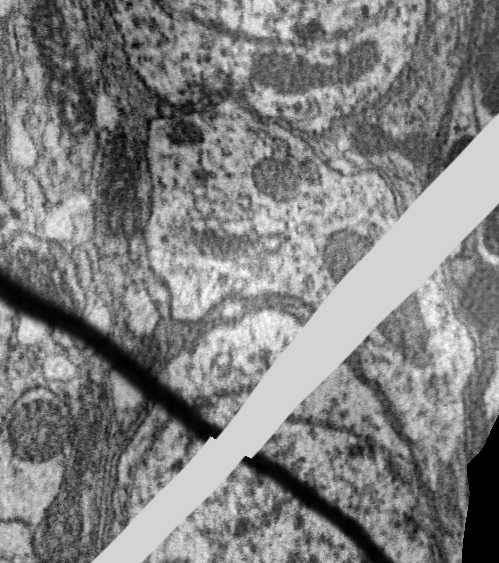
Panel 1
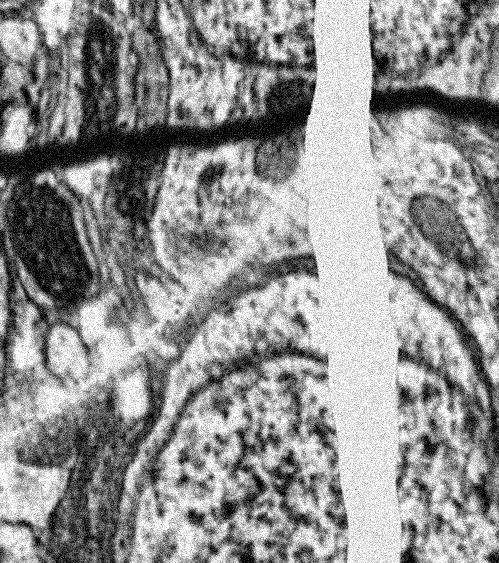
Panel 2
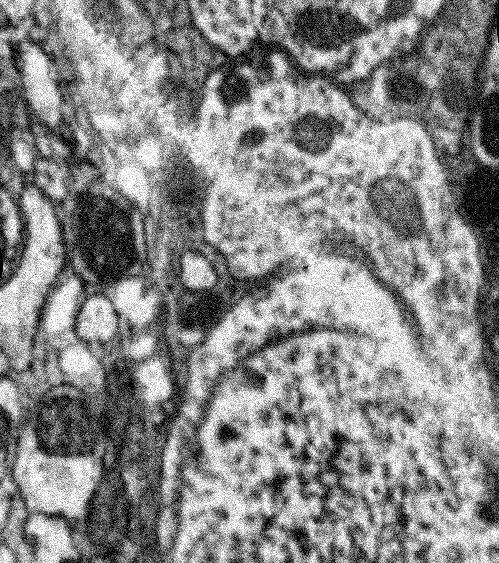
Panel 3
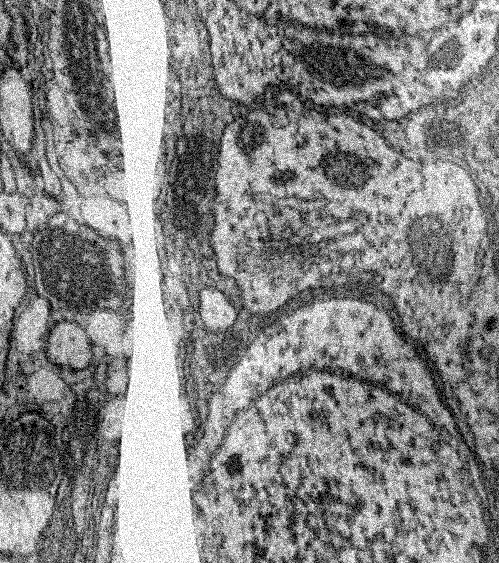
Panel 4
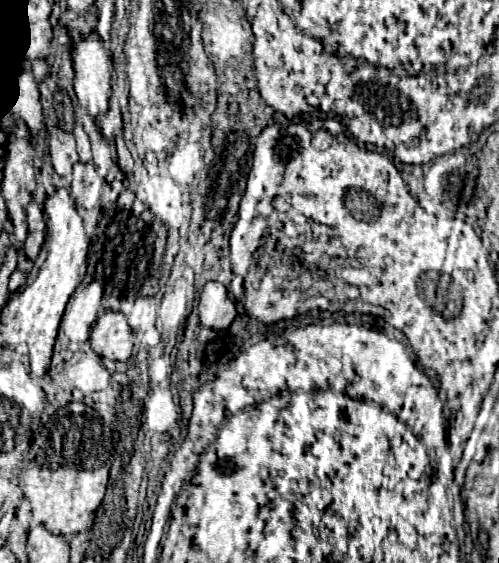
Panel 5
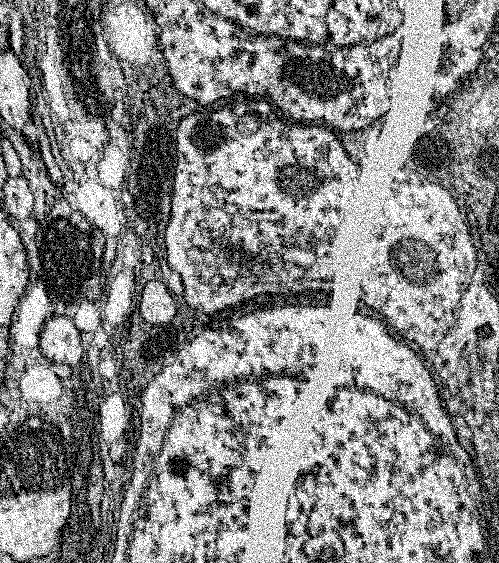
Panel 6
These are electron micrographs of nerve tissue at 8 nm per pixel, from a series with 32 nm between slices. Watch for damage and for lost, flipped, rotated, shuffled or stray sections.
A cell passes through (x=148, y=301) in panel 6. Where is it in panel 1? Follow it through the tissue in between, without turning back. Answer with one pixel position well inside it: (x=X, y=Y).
(x=143, y=320)

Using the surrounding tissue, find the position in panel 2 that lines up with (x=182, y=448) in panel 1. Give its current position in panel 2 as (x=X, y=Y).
(x=189, y=462)

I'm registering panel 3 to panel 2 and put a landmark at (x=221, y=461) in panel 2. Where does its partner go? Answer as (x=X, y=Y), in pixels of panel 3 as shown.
(x=266, y=434)

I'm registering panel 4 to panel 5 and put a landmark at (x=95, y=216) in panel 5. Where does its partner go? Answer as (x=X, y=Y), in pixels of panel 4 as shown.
(x=24, y=236)

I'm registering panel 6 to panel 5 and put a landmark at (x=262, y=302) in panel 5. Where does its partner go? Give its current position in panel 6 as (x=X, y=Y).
(x=203, y=292)

